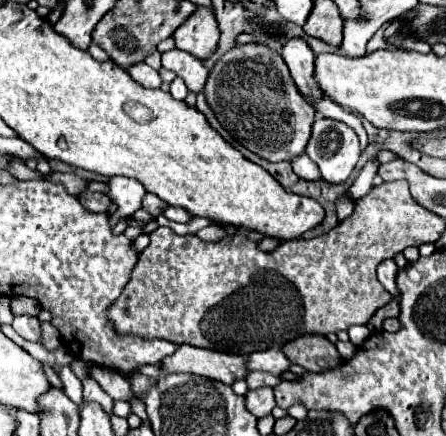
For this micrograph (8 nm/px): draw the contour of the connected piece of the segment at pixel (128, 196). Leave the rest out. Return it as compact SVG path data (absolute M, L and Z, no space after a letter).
M113 177L109 181L109 195L119 205L117 213L109 215L109 225L113 227L118 222L119 217L133 215L137 209L141 209L141 203L143 203L143 197L147 195L147 189L137 179Z

